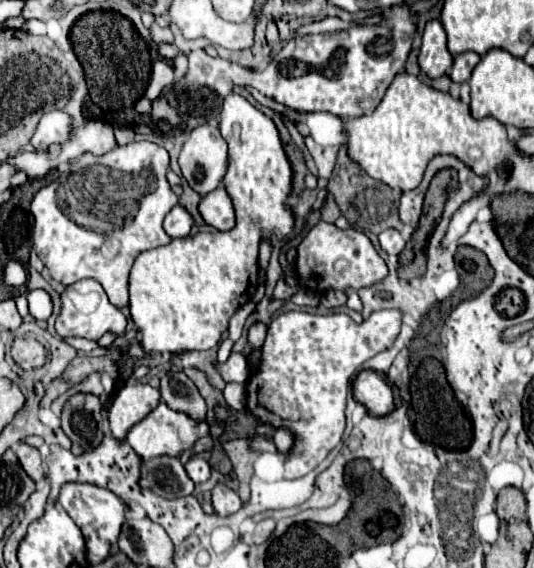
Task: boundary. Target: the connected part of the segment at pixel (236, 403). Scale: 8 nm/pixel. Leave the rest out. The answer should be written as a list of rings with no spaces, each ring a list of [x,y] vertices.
[[[235,382],[227,384],[223,396],[233,410],[243,410],[243,384],[235,384]]]

